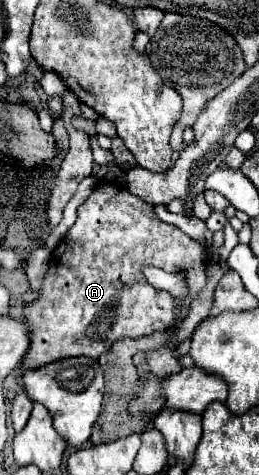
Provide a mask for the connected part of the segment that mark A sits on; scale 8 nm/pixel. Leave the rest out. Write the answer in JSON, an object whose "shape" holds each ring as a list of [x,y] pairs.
{"shape":[[[98,185],[92,195],[78,207],[78,219],[66,237],[56,247],[50,269],[42,281],[40,297],[28,305],[24,305],[22,315],[30,321],[28,325],[34,329],[32,345],[26,353],[20,371],[18,383],[22,385],[22,375],[28,369],[44,367],[46,363],[66,359],[66,357],[94,357],[98,359],[102,351],[110,349],[114,341],[126,337],[144,337],[152,333],[164,333],[168,325],[174,321],[174,299],[164,293],[156,291],[140,271],[142,265],[156,265],[164,271],[186,271],[192,297],[204,287],[206,283],[206,267],[208,267],[208,253],[206,249],[184,235],[176,225],[164,223],[154,213],[154,207],[142,201],[140,197],[126,191],[126,187],[116,185]]]}

